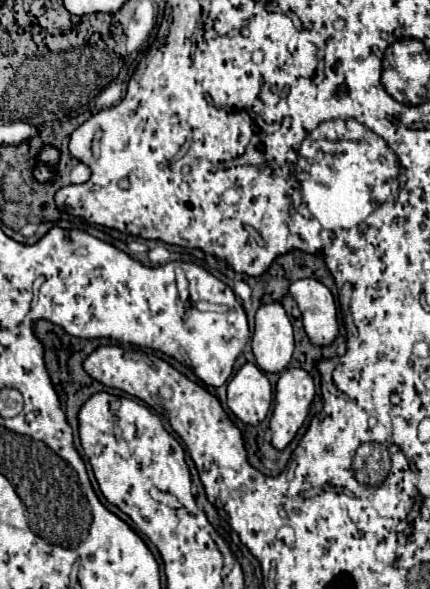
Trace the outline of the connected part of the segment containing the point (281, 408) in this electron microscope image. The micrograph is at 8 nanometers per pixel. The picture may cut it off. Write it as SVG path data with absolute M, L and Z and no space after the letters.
M285 369L275 389L275 409L271 415L273 447L285 449L303 421L309 415L309 407L315 397L313 377L303 369Z

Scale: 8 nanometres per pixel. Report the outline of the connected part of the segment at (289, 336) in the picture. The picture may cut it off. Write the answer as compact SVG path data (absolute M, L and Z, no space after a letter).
M279 303L263 305L255 315L253 355L265 373L281 373L293 355L293 327Z

